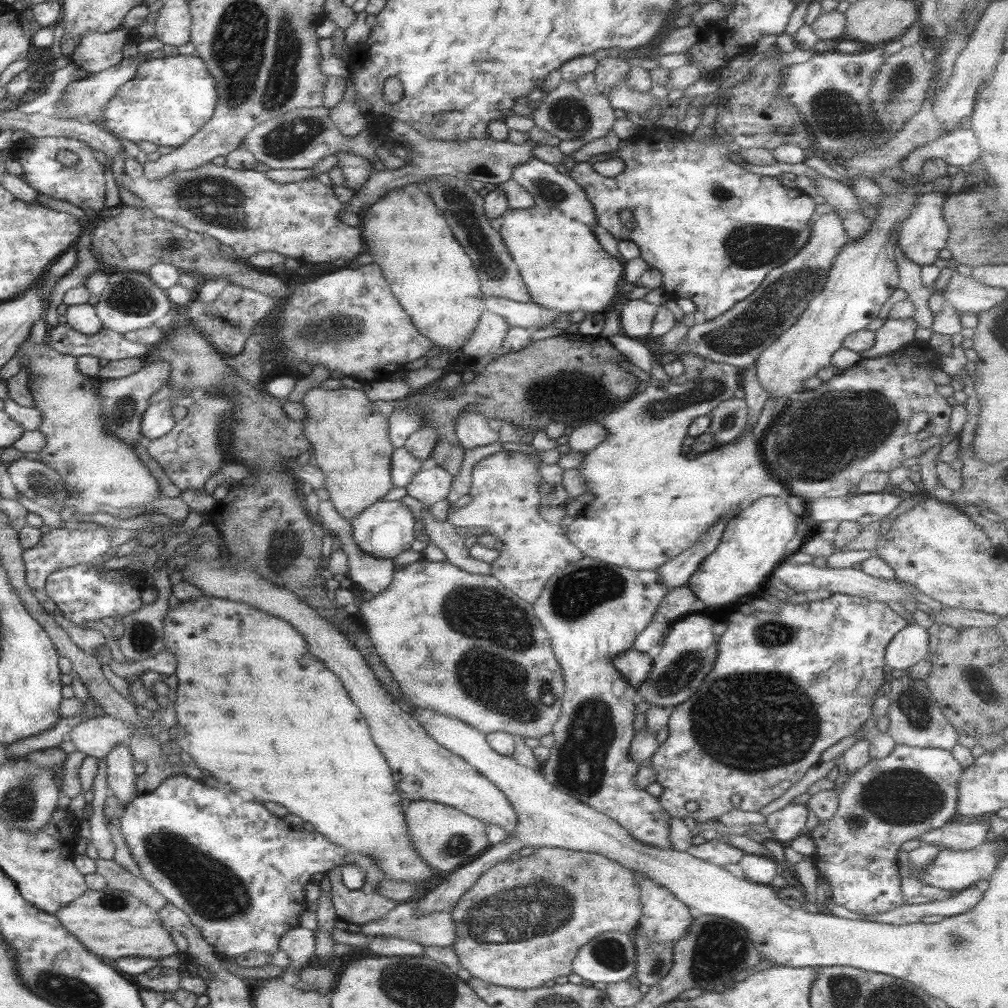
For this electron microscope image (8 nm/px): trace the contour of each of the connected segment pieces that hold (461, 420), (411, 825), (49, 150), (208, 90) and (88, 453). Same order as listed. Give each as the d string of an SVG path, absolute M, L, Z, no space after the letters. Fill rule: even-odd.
M468 404L466 410L456 418L453 427L455 439L460 450L473 450L481 446L493 444L498 440L498 432L494 432L487 425L486 418L478 413L474 404Z
M428 800L411 801L404 812L404 817L409 840L416 855L437 872L454 871L483 854L490 846L484 833L486 825L444 804Z
M64 136L31 137L29 140L15 141L9 146L9 158L21 166L21 178L37 194L44 194L55 200L69 202L81 208L82 211L93 211L98 215L105 212L104 168L95 160L93 150L86 144ZM59 150L69 151L77 156L73 166L62 166L55 160Z
M178 54L147 59L133 78L124 82L102 108L99 126L113 136L134 143L145 140L157 147L178 147L209 120L215 103L215 79L200 58Z
M24 340L18 351L19 349L22 349L20 368L25 367L28 370L28 390L34 408L41 414L41 423L37 432L43 434L45 446L37 452L39 461L53 468L59 475L62 485L68 490L68 498L63 500L65 503L54 504L57 511L68 518L72 515L98 512L99 505L123 510L144 508L144 514L154 512L151 502L162 496L157 481L149 473L149 469L137 459L133 449L105 431L100 420L100 406L96 398L96 381L77 370L76 357L61 355L45 342L29 343Z

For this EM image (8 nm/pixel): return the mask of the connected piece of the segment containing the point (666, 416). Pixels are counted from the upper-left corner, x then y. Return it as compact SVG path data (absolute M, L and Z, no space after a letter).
M707 362L702 366L696 377L693 377L691 380L688 380L683 384L670 385L666 381L657 381L650 378L649 385L646 385L645 391L642 393L637 392L628 400L614 405L613 409L604 415L599 424L603 430L606 430L607 437L603 442L600 442L595 446L593 450L585 452L581 464L576 468L579 471L579 474L581 474L583 480L585 480L586 492L590 492L595 497L589 501L589 503L584 505L583 511L567 524L564 531L569 542L573 543L582 552L583 557L601 561L608 565L636 571L655 571L656 568L661 566L667 559L674 557L676 554L684 551L688 546L697 542L699 536L703 534L703 531L707 528L708 524L714 523L721 517L727 517L729 520L729 518L735 516L732 512L737 507L741 510L743 503L750 504L751 501L758 499L760 496L778 496L782 499L791 499L789 489L786 490L786 486L781 481L769 476L768 471L765 470L763 458L759 452L758 443L754 442L754 437L751 433L754 425L749 430L743 430L733 442L721 445L719 448L709 452L702 452L701 455L695 456L692 460L687 459L686 455L682 456L679 451L682 446L681 442L687 437L688 424L695 417L703 416L707 414L707 412L711 412L711 410L713 410L713 408L715 408L715 406L720 402L733 397L733 390L740 386L740 373L741 369L736 366Z

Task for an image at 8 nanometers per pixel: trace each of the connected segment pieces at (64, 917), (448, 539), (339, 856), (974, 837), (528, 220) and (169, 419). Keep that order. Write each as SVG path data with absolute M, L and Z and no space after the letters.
M87 889L81 896L54 913L57 922L70 932L91 954L99 958L165 958L178 952L156 912L127 892L110 889Z
M405 495L399 501L411 509L416 519L421 518L423 532L429 538L427 544L437 546L443 552L445 561L470 573L490 575L489 563L471 558L468 549L463 547L463 537L457 535L453 526L446 520L435 521L429 514L428 507L410 496Z
M184 774L169 776L169 778L165 778L151 792L139 794L132 802L122 807L122 811L118 817L121 836L129 849L131 858L141 871L141 878L145 879L149 883L149 886L154 888L155 892L161 894L171 906L175 906L175 908L181 910L187 916L190 923L199 930L202 939L211 946L216 954L221 952L225 956L234 957L253 950L264 952L265 954L273 954L276 952L279 949L279 939L286 932L297 927L301 915L305 913L307 907L304 901L304 888L310 882L309 878L311 878L311 874L317 874L317 872L324 874L328 870L337 867L342 876L342 883L348 889L358 889L363 884L363 869L360 869L353 863L349 863L345 859L347 852L342 846L331 844L318 832L307 832L303 829L295 830L289 828L289 825L282 818L269 813L258 801L243 801L233 791L225 792L215 787L207 787L199 781L186 777Z
M952 820L939 828L924 832L919 840L927 845L941 844L947 850L964 851L975 848L985 841L985 836L989 831L988 820L977 820L966 824Z
M534 204L522 210L507 208L501 214L502 224L497 232L503 239L505 248L516 264L518 273L531 302L556 313L571 313L581 310L584 313L599 313L605 306L612 304L617 297L615 287L621 278L621 260L601 249L595 234L589 227L578 221L567 219L557 208L545 208Z
M167 398L151 403L144 410L138 429L146 441L159 438L173 428L176 420L171 414L172 407L172 400Z

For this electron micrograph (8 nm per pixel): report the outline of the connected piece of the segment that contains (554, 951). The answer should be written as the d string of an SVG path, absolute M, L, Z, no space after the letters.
M537 847L528 856L515 856L496 862L479 876L473 886L470 886L461 895L461 898L453 906L453 910L450 913L454 920L456 936L451 947L457 955L459 966L463 970L467 970L471 977L482 980L487 984L519 990L543 987L547 980L553 980L554 978L559 978L559 976L567 976L571 972L571 961L580 946L583 946L585 942L591 940L594 936L604 932L615 931L630 934L636 924L638 924L639 916L641 916L638 888L628 868L623 868L623 865L617 864L599 853L579 852L555 847Z

